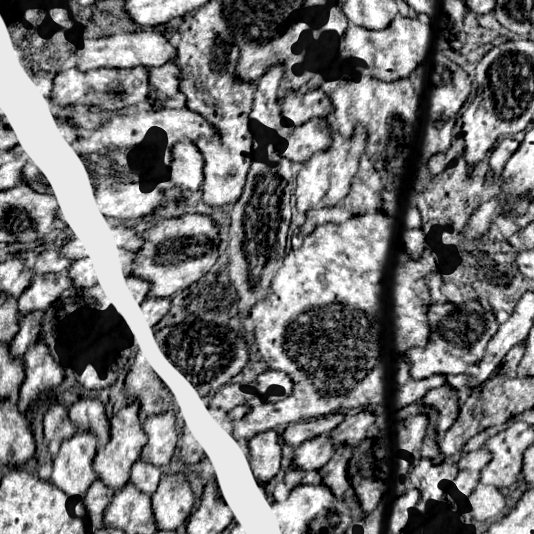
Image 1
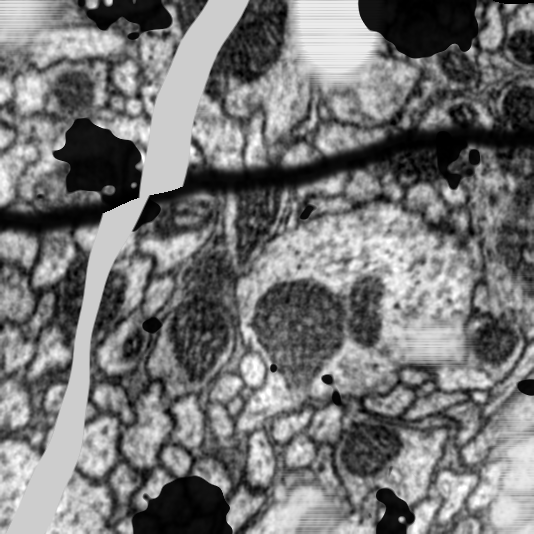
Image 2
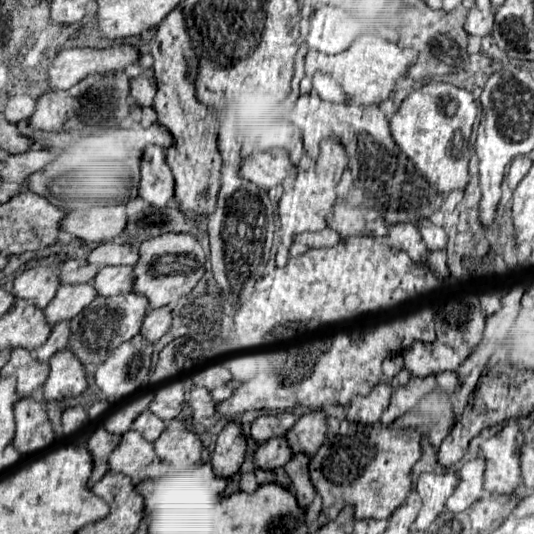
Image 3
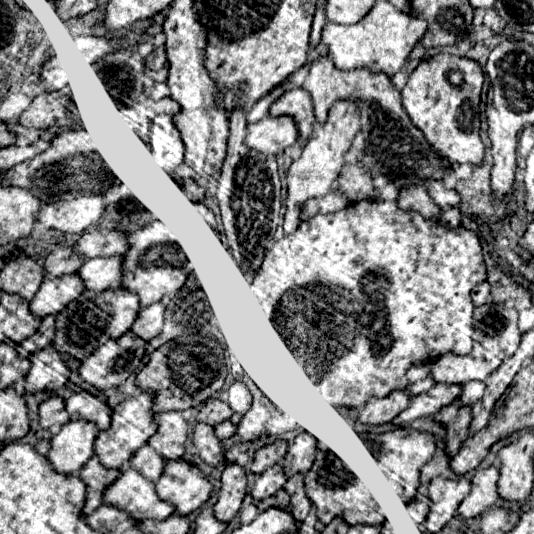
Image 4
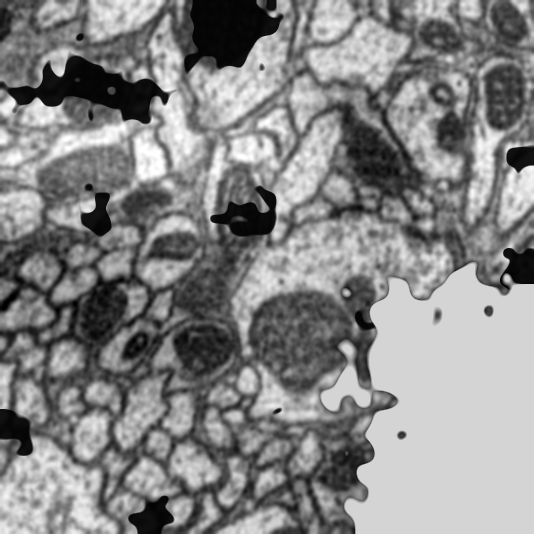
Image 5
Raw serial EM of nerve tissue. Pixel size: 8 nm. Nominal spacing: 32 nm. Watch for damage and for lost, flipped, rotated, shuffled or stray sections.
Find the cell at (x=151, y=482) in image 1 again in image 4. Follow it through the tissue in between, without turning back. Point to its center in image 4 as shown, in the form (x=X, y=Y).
(x=150, y=464)

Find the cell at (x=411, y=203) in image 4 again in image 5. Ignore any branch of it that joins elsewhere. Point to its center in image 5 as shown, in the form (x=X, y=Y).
(x=393, y=209)

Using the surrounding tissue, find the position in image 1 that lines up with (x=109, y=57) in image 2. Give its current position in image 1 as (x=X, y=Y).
(x=150, y=63)

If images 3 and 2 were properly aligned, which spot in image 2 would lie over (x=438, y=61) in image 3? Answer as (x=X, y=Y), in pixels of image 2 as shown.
(x=451, y=79)

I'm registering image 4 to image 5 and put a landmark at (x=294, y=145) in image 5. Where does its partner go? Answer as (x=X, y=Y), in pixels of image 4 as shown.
(x=311, y=132)

